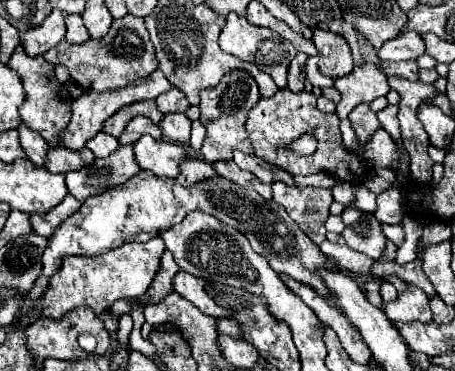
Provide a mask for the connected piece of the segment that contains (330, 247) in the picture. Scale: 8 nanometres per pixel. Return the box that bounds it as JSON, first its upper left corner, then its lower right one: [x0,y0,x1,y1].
[319,241,373,275]

